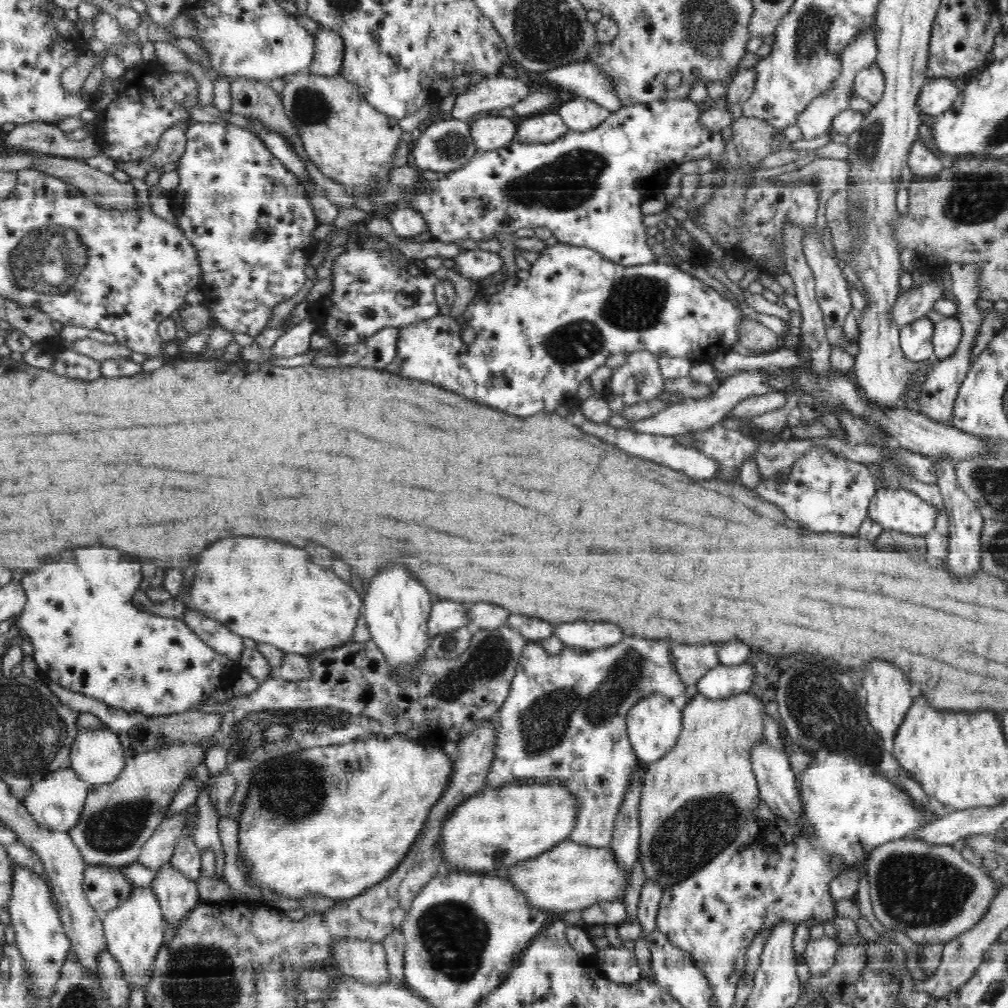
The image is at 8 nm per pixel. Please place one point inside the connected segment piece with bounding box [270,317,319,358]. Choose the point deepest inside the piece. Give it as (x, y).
(294, 341)

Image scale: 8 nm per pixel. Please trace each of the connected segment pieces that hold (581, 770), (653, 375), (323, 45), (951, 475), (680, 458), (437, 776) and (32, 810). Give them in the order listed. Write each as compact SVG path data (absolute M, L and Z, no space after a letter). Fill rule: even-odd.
M628 636L608 648L578 650L565 649L552 656L540 642L529 642L524 646L510 692L500 706L499 732L496 736L495 760L487 774L487 788L502 788L527 781L556 780L566 785L576 795L578 814L576 826L570 832L570 840L583 846L606 848L611 843L615 820L629 787L630 775L641 766L632 749L627 734L627 714L641 699L652 693L668 696L670 699L686 694L686 687L671 658L670 644L652 640L628 640Z
M637 349L629 352L626 362L613 370L611 380L608 380L601 395L607 399L608 408L611 408L614 414L621 413L621 410L628 405L657 398L660 393L664 392L664 381L665 378L660 372L659 359L656 359L656 355L644 349Z
M320 31L315 35L316 44L308 72L316 76L336 76L341 72L344 58L344 44L333 31Z
M946 458L946 460L936 461L936 475L938 475L937 486L943 496L944 507L948 521L950 521L949 532L949 554L947 555L948 567L955 572L957 578L972 578L972 573L975 573L980 566L980 534L984 525L984 518L976 509L976 503L972 502L963 491L960 484L956 481L956 472L954 463Z
M579 408L572 413L572 423L574 423L580 430L586 434L602 439L610 446L615 446L630 454L651 461L655 464L665 465L673 470L684 472L688 477L696 481L706 481L717 479L719 474L719 463L705 456L702 452L697 451L694 447L684 447L676 442L674 436L660 436L659 434L642 434L641 432L634 432L631 429L614 428L607 423L595 423L588 420L584 413Z
M399 733L391 738L382 735L370 735L366 740L354 740L346 744L312 746L312 748L306 748L306 750L298 750L298 752L291 752L286 756L276 756L274 760L262 762L248 784L249 791L242 803L238 824L238 858L242 858L243 865L247 868L246 879L256 890L263 886L269 888L276 895L286 896L286 898L316 893L328 896L331 899L347 899L362 894L375 884L387 879L391 872L398 868L399 864L410 854L411 848L418 842L419 835L422 834L422 830L426 826L432 807L446 794L454 770L454 760L450 756L446 756L440 750L440 746L428 750L428 748L412 742L412 738L409 736Z
M59 768L54 772L49 772L46 778L30 787L23 800L23 805L38 826L50 831L67 831L76 826L80 820L81 812L92 787L89 782L82 780L74 769Z

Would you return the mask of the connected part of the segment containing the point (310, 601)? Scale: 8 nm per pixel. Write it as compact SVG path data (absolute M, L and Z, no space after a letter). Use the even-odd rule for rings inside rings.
M236 538L212 544L212 548L208 548L204 556L200 556L190 588L192 591L184 600L185 608L190 605L190 608L200 610L204 615L219 620L242 638L272 644L284 653L301 655L350 643L363 606L360 594L350 584L338 578L332 570L312 564L306 550L264 538Z

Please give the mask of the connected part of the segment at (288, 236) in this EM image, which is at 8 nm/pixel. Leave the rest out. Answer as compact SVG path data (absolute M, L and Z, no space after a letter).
M191 122L187 130L185 151L180 160L177 160L176 170L180 181L178 187L174 189L174 196L182 200L182 208L180 208L180 214L176 216L174 224L193 244L197 251L198 259L200 259L202 274L200 276L201 283L197 288L203 292L203 302L210 310L212 318L219 322L218 326L224 327L224 329L230 332L241 332L255 337L266 328L266 322L272 316L272 308L276 304L280 304L280 302L290 300L306 282L306 267L318 243L312 236L312 230L319 224L316 217L313 216L313 210L305 194L305 188L301 186L296 176L268 150L268 147L262 142L260 137L247 129L226 122Z

